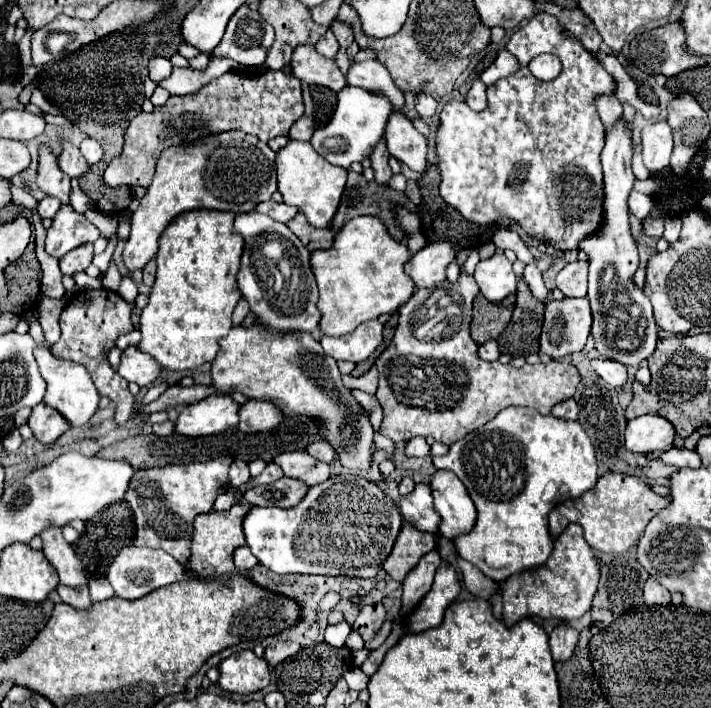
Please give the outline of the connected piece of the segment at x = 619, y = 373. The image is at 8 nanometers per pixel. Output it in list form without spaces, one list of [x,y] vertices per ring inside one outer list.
[[[592,360],[592,368],[612,388],[624,388],[624,384],[628,380],[626,366],[620,364],[620,362],[612,362],[612,360]]]

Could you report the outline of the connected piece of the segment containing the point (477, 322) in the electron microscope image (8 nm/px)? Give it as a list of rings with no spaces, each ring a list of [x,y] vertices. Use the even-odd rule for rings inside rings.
[[[482,294],[474,298],[474,318],[472,318],[472,340],[484,344],[486,340],[498,338],[500,332],[510,322],[516,296],[510,294],[502,302],[488,302]]]

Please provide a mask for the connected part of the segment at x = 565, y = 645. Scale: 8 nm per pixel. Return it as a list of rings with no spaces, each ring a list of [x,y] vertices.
[[[558,626],[550,634],[550,652],[556,662],[564,662],[572,658],[572,652],[578,642],[578,630],[570,626]]]

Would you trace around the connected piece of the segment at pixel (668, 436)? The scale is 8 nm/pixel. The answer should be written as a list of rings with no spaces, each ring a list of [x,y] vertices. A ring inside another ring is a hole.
[[[646,414],[646,416],[628,420],[624,446],[630,452],[654,454],[654,452],[668,450],[674,442],[674,436],[676,432],[668,420],[654,416],[654,414]]]

